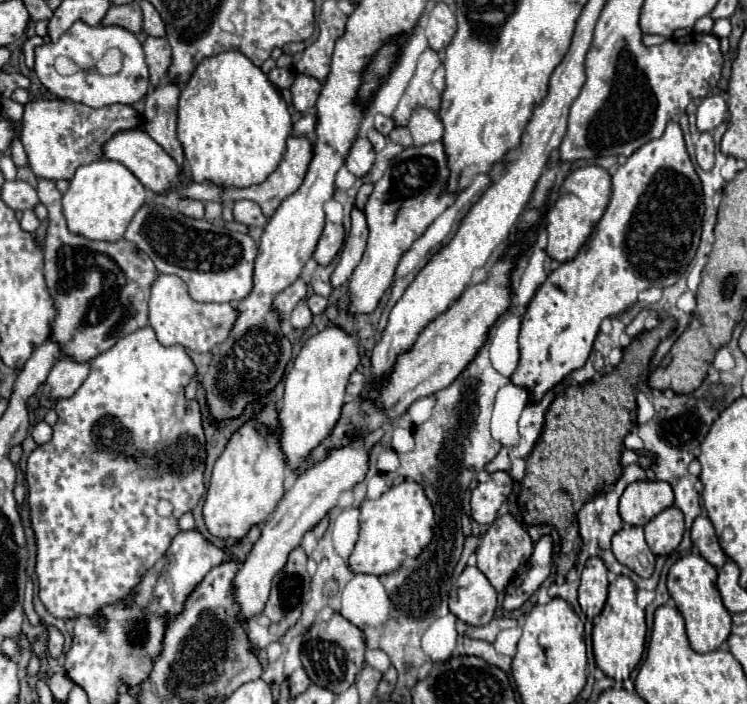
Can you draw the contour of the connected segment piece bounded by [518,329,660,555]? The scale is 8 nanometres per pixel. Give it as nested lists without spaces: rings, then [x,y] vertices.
[[[658,329],[640,333],[628,347],[624,347],[624,357],[612,373],[596,382],[568,387],[546,411],[544,431],[526,459],[518,501],[526,509],[522,511],[526,525],[548,523],[556,527],[566,555],[578,555],[582,543],[576,513],[598,493],[598,489],[614,485],[622,475],[622,441],[636,423],[634,387],[642,369],[650,364],[658,343]]]

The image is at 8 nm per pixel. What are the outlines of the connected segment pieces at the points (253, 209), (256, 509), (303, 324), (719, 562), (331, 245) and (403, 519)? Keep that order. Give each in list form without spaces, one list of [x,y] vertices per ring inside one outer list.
[[[236,201],[234,219],[248,227],[264,227],[268,223],[268,217],[262,213],[260,205],[254,201]]]
[[[266,405],[258,417],[244,423],[230,439],[224,453],[218,457],[210,485],[204,499],[204,523],[208,531],[218,539],[240,541],[256,525],[262,525],[274,511],[276,503],[284,495],[286,461],[280,449],[280,423],[276,405]]]
[[[300,301],[300,305],[296,305],[296,309],[292,311],[290,323],[294,329],[308,329],[312,325],[312,313],[306,305],[306,301]]]
[[[702,515],[696,517],[690,535],[692,535],[692,543],[698,547],[700,555],[708,563],[712,563],[716,569],[720,569],[724,565],[724,561],[726,561],[726,553],[722,551],[722,547],[718,543],[718,537],[714,533],[714,527],[712,527],[710,519],[702,517]]]
[[[326,223],[324,225],[324,231],[322,231],[322,237],[316,245],[316,251],[314,251],[314,259],[316,263],[320,265],[328,265],[336,253],[340,251],[344,243],[344,227],[342,225],[336,225],[336,223]]]
[[[380,472],[367,481],[367,495],[360,507],[360,539],[350,555],[354,573],[384,575],[402,565],[406,557],[418,557],[434,535],[434,507],[424,489],[397,472]]]

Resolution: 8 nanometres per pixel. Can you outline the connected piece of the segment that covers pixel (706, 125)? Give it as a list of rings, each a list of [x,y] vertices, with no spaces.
[[[708,95],[706,99],[702,99],[696,111],[698,131],[714,131],[714,127],[718,127],[724,121],[726,111],[726,99],[722,95]]]

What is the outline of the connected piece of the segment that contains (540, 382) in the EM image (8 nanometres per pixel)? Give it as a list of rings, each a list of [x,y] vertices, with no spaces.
[[[670,121],[660,139],[642,145],[628,157],[624,165],[618,167],[618,171],[612,175],[610,203],[592,235],[580,247],[578,255],[572,261],[560,263],[560,267],[554,269],[536,291],[522,319],[518,337],[520,363],[510,377],[512,383],[532,385],[532,397],[542,399],[542,395],[560,383],[568,373],[580,369],[592,351],[592,343],[598,335],[602,319],[614,317],[632,307],[640,291],[650,287],[670,287],[686,273],[686,267],[694,259],[700,243],[702,215],[704,201],[700,179],[688,157],[680,125]]]

